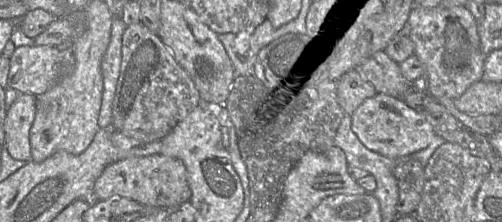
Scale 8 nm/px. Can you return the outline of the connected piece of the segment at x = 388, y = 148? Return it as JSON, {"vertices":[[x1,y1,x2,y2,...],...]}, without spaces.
{"vertices":[[377,93,366,99,351,115,351,129,371,151,390,159,409,158,425,149,437,136,432,125,402,99]]}

